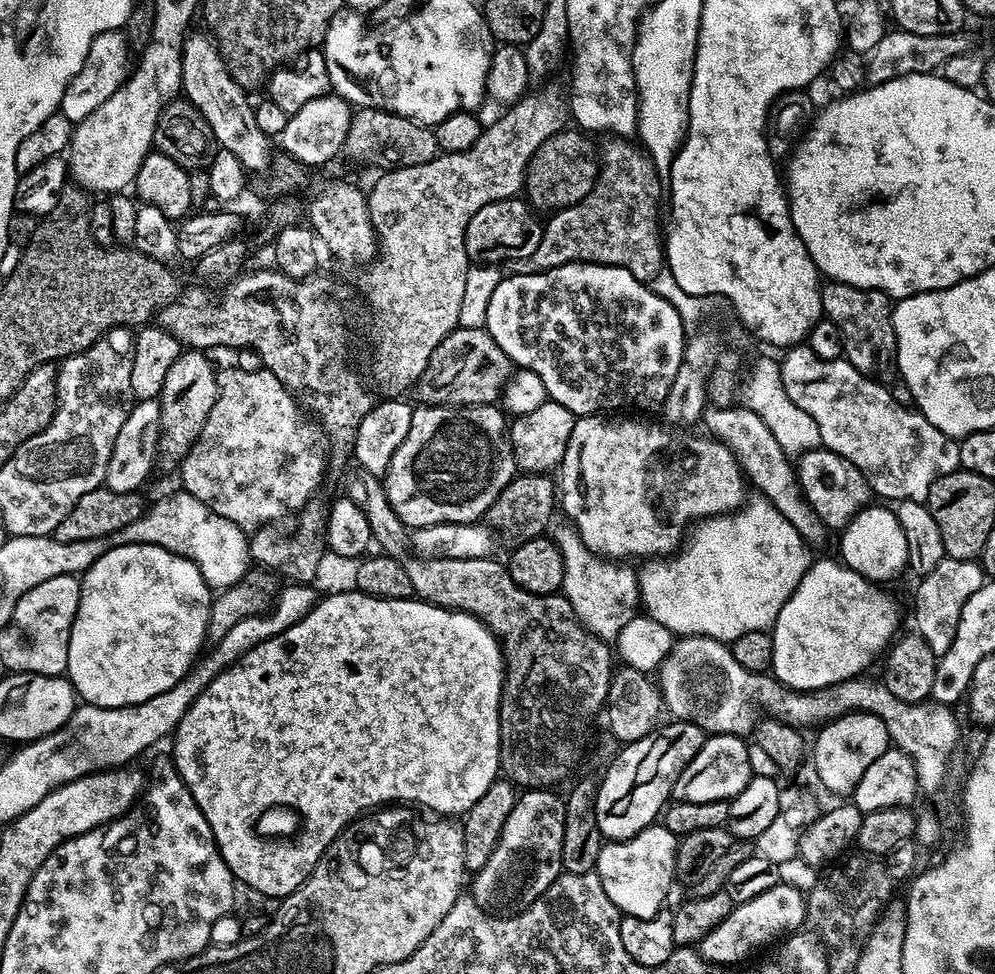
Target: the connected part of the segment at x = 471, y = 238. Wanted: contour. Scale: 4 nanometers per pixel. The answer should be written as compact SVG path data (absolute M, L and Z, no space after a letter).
M523 199L499 200L490 202L470 218L470 226L466 226L466 254L469 261L476 266L502 266L514 258L525 260L534 250L538 250L538 242L542 242L544 224L536 221L537 213Z

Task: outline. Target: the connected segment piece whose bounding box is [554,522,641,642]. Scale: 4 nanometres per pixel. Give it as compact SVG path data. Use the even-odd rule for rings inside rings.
M564 522L554 539L562 554L564 567L564 587L562 594L570 602L576 617L584 625L584 631L592 633L605 642L619 641L626 622L638 615L640 603L640 581L635 567L627 568L627 563L617 562L588 548L571 523Z

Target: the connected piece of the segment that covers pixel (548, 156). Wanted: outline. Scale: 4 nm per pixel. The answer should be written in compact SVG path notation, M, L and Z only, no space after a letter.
M561 130L548 136L546 142L542 142L542 146L538 146L538 150L530 158L528 171L524 174L527 203L541 213L544 211L555 214L562 208L582 202L582 198L586 198L586 194L590 194L595 186L596 175L600 172L597 145L595 148L583 131L568 131Z

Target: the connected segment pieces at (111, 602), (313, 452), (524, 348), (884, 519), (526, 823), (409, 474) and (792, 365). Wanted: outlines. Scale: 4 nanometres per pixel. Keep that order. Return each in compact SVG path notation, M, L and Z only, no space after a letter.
M130 544L102 554L80 580L80 601L68 639L66 676L72 681L77 697L84 704L99 708L135 708L154 698L154 694L174 688L201 655L213 599L213 589L204 581L195 562L170 550Z
M256 366L253 372L248 368L223 369L221 367L216 374L216 385L218 386L218 394L214 406L194 442L194 446L185 454L184 459L178 465L180 480L184 483L181 484L183 491L188 492L198 501L204 503L212 514L229 519L230 522L236 523L240 528L255 530L261 526L271 525L273 522L279 521L276 520L279 516L286 515L288 508L293 508L293 510L302 508L317 493L315 490L320 484L320 479L325 479L326 476L326 441L324 433L318 424L302 415L296 399L289 394L286 386L282 386L282 382L278 382L278 378L274 378L274 374L263 366Z
M577 262L575 264L563 264L554 270L546 270L544 273L548 276L548 296L546 296L546 292L540 292L540 304L546 310L546 314L536 314L538 312L538 290L534 290L534 288L524 288L524 290L512 288L511 274L505 275L498 282L498 286L494 289L494 294L490 298L484 328L492 335L494 342L498 342L498 346L502 346L502 350L508 355L513 365L517 369L525 368L534 374L538 374L538 378L542 378L542 386L546 386L548 399L566 406L566 410L573 412L577 418L604 414L612 410L608 408L659 409L666 398L666 394L670 394L670 386L678 374L678 366L684 361L686 351L684 331L686 331L686 325L679 310L666 298L662 298L656 292L653 292L647 283L634 278L630 274L630 270L622 270L609 264L581 264Z
M869 506L864 508L842 529L839 536L839 559L847 568L862 574L870 581L892 580L900 571L905 571L908 568L906 534L902 530L902 522L898 522L896 513L891 507Z
M533 788L517 795L514 810L510 810L510 818L506 818L506 826L502 826L490 858L470 880L470 895L485 912L497 918L517 916L560 877L564 800L554 793Z
M496 404L416 406L412 410L410 430L402 446L394 450L382 483L394 514L398 514L405 529L411 530L439 524L477 523L517 472L506 416Z
M806 346L789 348L783 353L784 358L779 361L782 386L786 394L814 422L818 422L820 442L828 451L846 458L866 478L877 497L885 496L888 502L901 500L927 501L930 486L938 478L957 471L960 468L960 446L953 437L942 434L938 426L934 426L918 410L900 406L894 402L891 391L879 384L879 379L859 372L847 359L823 360Z

